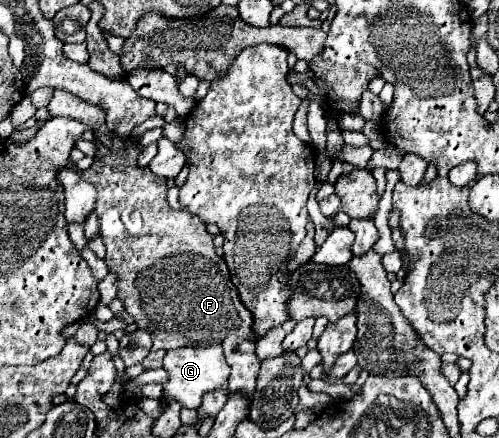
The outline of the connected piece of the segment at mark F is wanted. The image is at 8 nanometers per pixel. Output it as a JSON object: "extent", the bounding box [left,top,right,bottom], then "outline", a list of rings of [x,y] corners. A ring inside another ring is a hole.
{"extent":[47,88,259,402],"outline":[[[59,88],[53,90],[53,98],[47,108],[53,116],[71,116],[75,120],[85,120],[85,124],[93,124],[95,128],[95,162],[81,176],[97,190],[95,212],[99,216],[99,232],[103,244],[107,246],[105,262],[119,276],[119,300],[123,302],[125,310],[135,318],[135,324],[141,330],[147,330],[153,336],[153,350],[219,344],[225,352],[227,364],[231,366],[229,392],[241,392],[251,402],[259,372],[259,358],[255,354],[257,340],[253,334],[253,314],[241,302],[239,292],[231,282],[229,268],[225,260],[217,256],[213,236],[209,236],[205,224],[197,216],[189,212],[177,212],[167,204],[167,180],[157,178],[149,168],[137,166],[137,156],[141,152],[139,142],[113,136],[103,124],[105,112],[101,108]]]}

